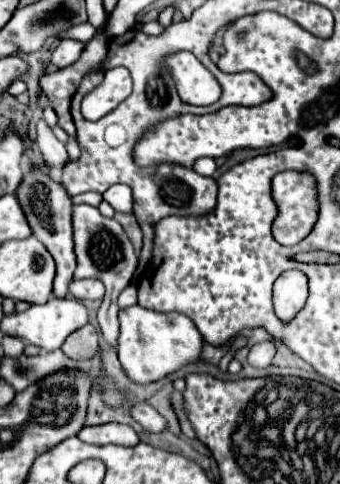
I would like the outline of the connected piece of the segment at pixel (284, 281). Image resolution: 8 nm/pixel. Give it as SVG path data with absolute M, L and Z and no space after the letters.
M284 271L274 283L274 309L282 321L290 321L306 303L308 279L302 271Z

